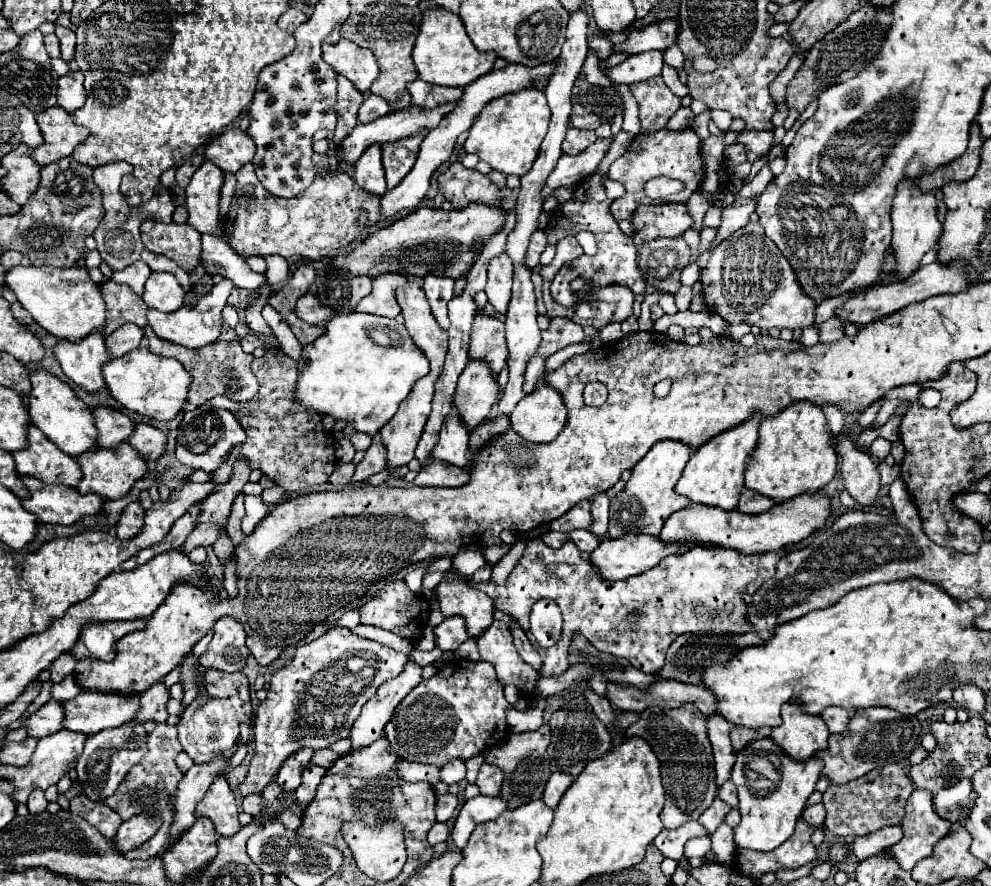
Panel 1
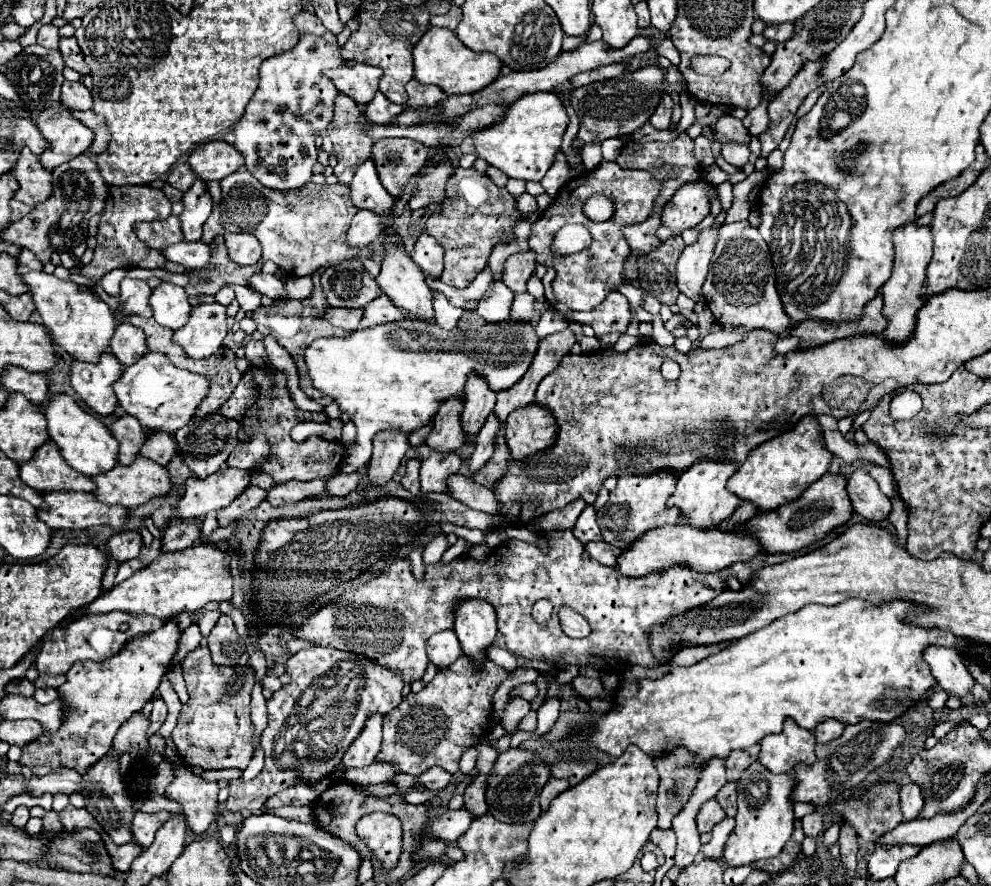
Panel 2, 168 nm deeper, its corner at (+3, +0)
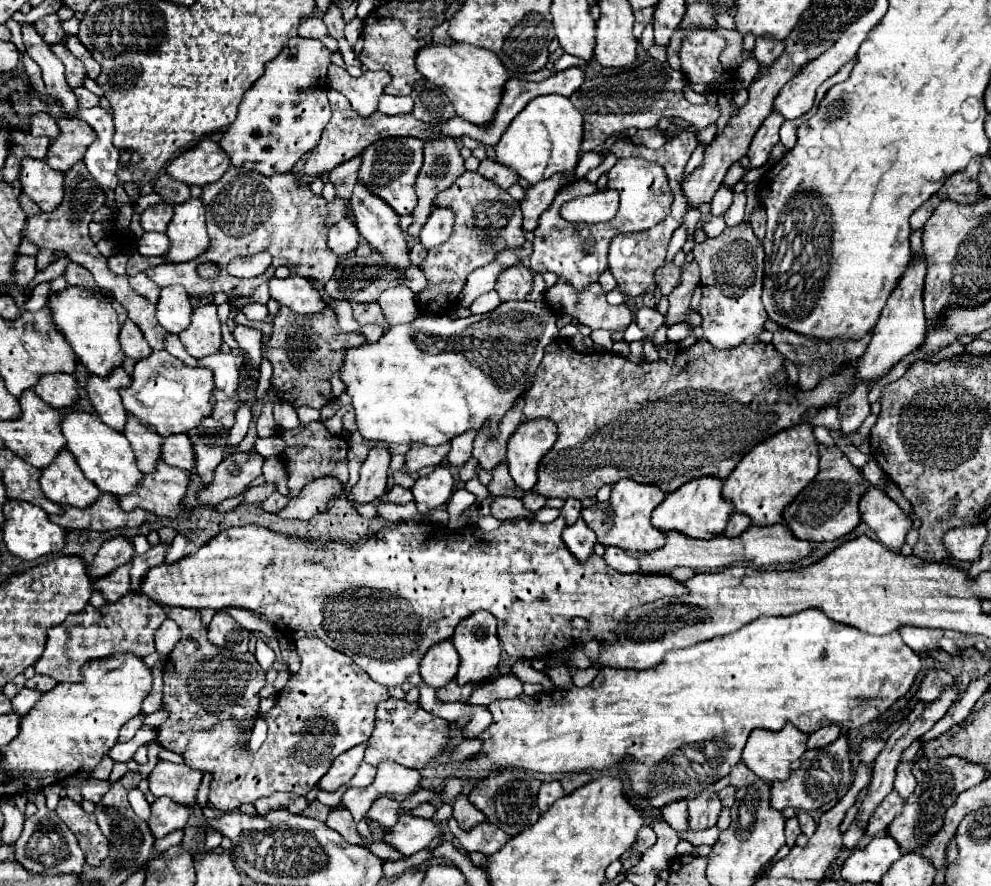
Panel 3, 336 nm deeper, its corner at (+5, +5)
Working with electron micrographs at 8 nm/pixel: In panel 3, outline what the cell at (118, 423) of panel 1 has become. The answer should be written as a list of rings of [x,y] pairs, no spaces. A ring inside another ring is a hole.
[[[128,415],[128,421],[126,421],[122,433],[126,435],[126,439],[132,445],[138,469],[142,469],[142,473],[154,471],[154,465],[160,459],[162,437],[154,429],[150,429],[148,425],[140,423],[138,419],[134,419],[130,415]]]

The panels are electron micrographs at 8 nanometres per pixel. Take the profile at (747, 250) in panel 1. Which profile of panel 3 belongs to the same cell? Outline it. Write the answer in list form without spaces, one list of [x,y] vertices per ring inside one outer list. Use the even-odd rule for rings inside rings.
[[[748,223],[726,227],[722,235],[706,239],[694,247],[694,259],[700,265],[702,285],[702,329],[704,339],[718,349],[730,349],[764,331],[766,309],[762,305],[764,247]]]

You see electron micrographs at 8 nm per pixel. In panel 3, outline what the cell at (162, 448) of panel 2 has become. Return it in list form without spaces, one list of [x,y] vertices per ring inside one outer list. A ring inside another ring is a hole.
[[[176,433],[166,437],[162,443],[162,461],[166,461],[172,467],[192,471],[194,469],[194,451],[192,443],[184,433]]]

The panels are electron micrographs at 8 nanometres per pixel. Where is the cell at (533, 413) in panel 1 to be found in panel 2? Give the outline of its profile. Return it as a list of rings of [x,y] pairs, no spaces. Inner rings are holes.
[[[534,404],[528,406],[528,410],[516,410],[516,414],[512,414],[504,436],[512,460],[522,462],[530,454],[554,446],[556,434],[558,434],[558,424],[552,412]]]

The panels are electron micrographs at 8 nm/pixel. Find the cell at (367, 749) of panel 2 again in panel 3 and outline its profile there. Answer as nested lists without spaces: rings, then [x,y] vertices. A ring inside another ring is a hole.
[[[358,745],[354,749],[348,749],[346,753],[338,755],[332,763],[332,767],[328,769],[326,777],[322,777],[322,781],[318,783],[324,791],[336,791],[340,785],[348,783],[354,773],[358,771],[358,765],[364,757],[364,751],[366,751],[366,745]]]

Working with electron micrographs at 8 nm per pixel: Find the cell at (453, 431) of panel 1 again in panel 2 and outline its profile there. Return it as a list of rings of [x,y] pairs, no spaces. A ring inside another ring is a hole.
[[[420,446],[418,452],[424,458],[420,466],[420,494],[448,492],[446,480],[460,470],[462,460],[456,454],[432,454],[428,446]]]

